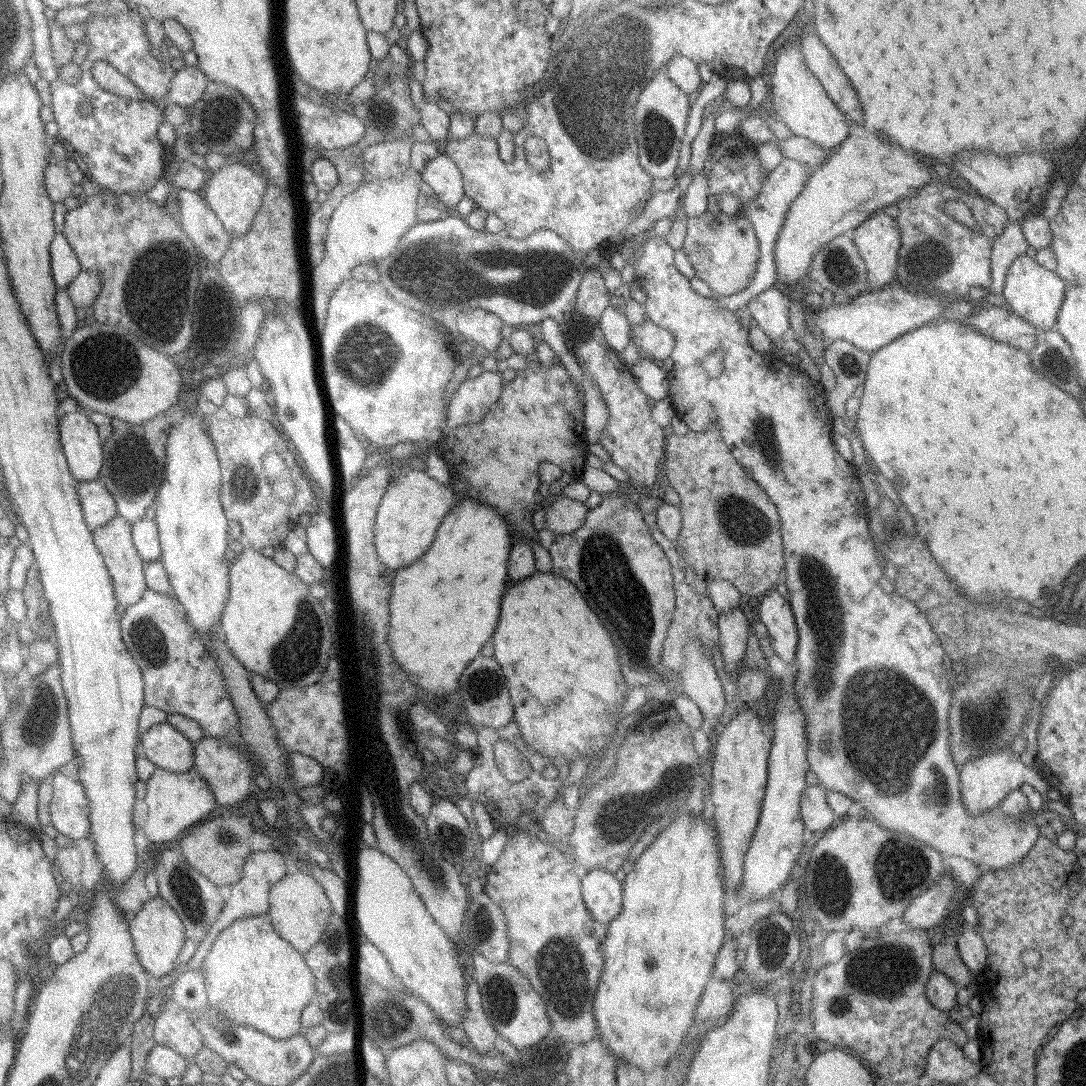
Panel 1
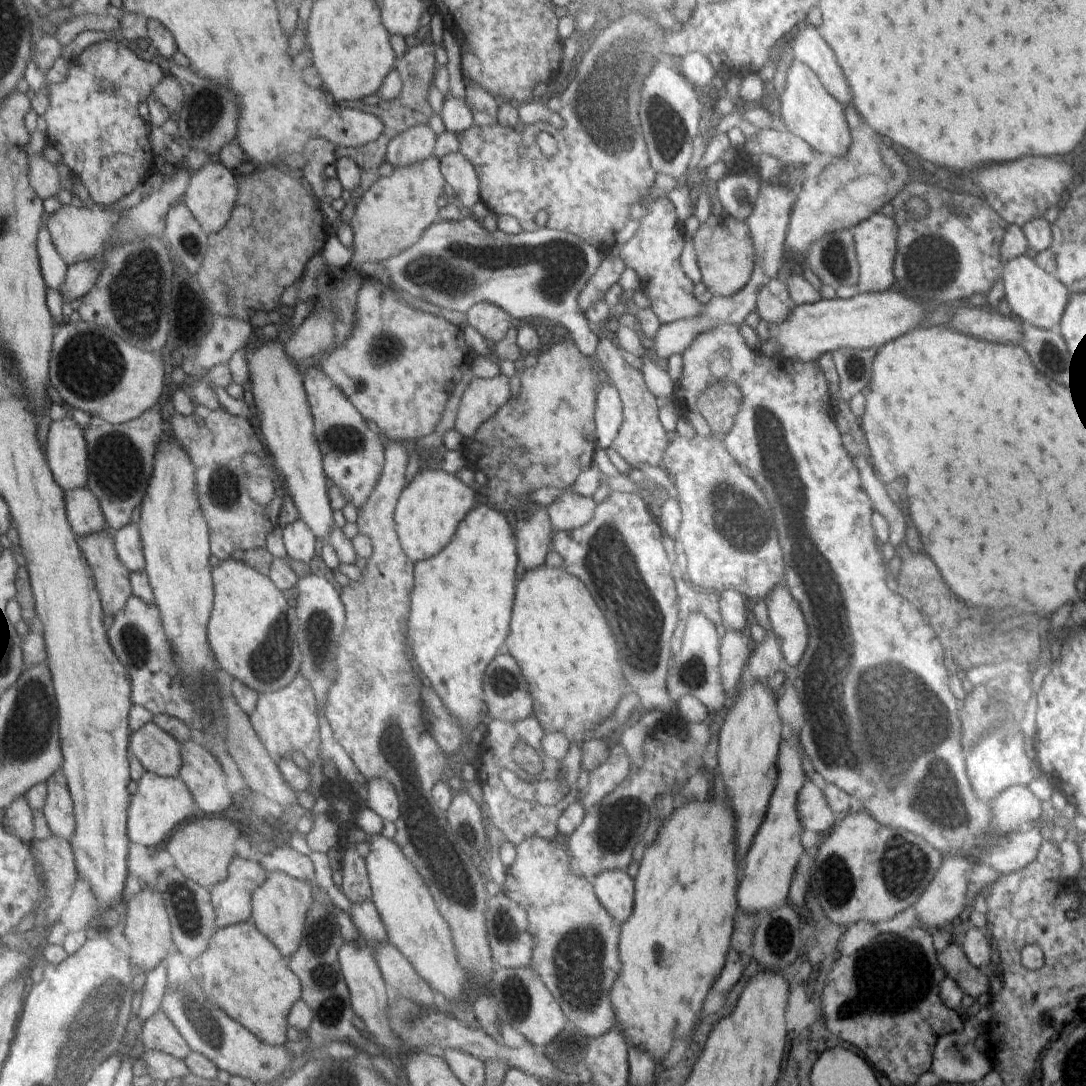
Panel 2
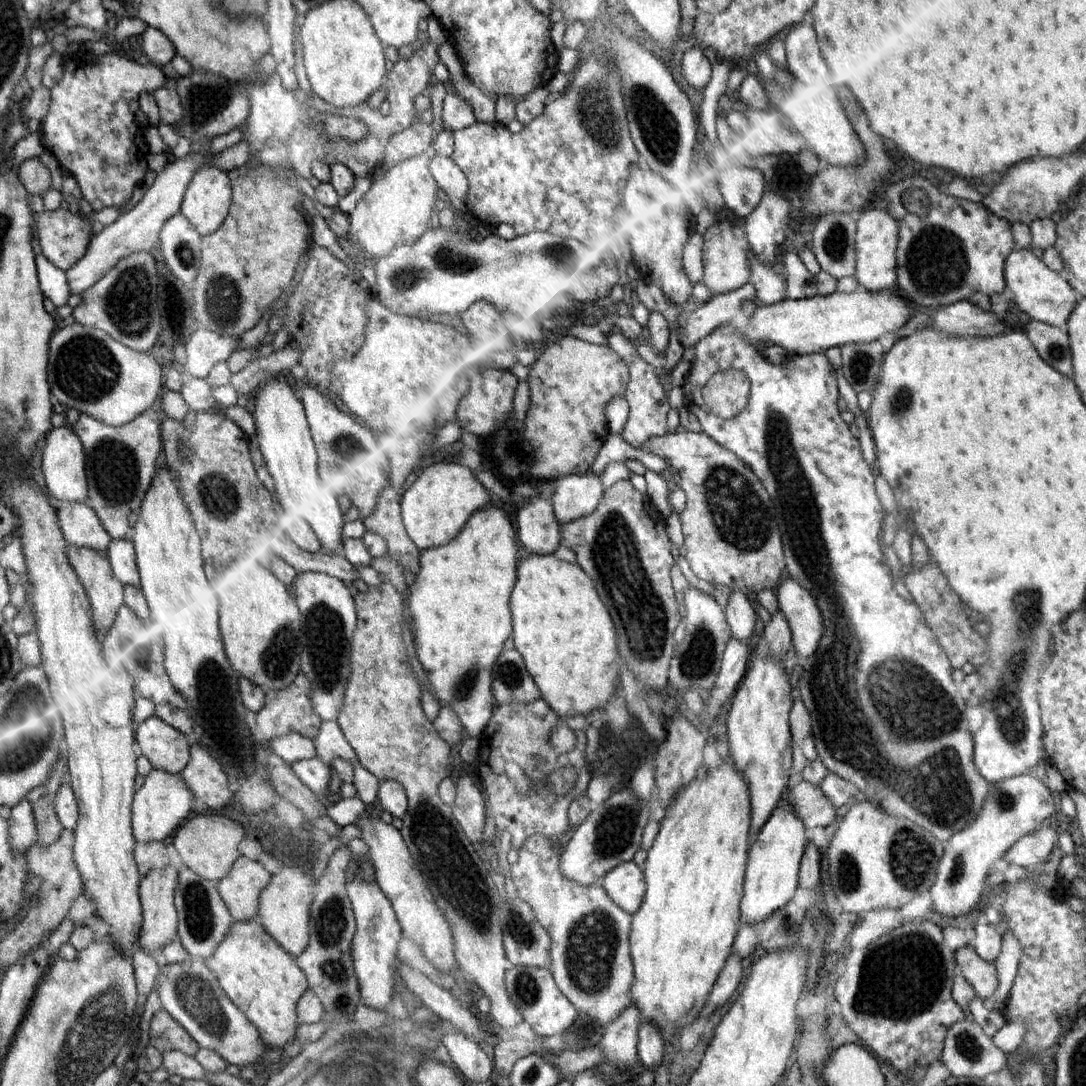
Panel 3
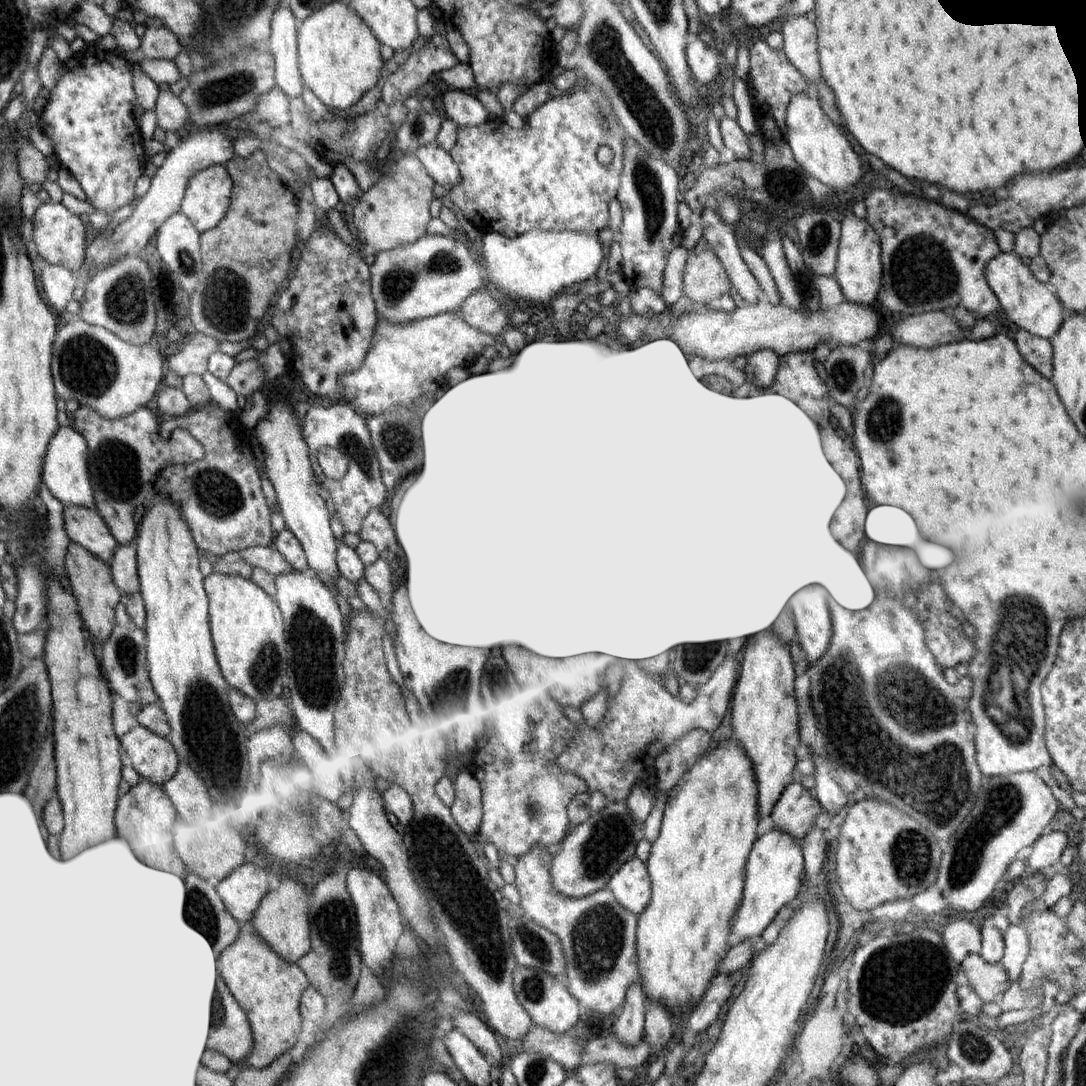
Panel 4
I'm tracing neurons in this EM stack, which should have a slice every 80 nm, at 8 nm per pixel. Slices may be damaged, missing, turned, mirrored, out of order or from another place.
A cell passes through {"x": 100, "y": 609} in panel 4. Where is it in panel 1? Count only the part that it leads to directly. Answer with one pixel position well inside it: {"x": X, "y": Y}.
{"x": 128, "y": 572}

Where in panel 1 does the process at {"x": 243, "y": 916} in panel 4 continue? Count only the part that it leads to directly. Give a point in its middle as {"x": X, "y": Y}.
{"x": 264, "y": 870}

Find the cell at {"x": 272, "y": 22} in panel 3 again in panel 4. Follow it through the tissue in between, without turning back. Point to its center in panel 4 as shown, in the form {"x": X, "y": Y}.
{"x": 283, "y": 43}

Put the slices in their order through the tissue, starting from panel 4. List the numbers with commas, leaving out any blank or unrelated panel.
4, 3, 2, 1

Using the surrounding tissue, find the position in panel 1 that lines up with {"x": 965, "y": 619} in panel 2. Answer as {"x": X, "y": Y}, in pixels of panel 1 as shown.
{"x": 962, "y": 619}

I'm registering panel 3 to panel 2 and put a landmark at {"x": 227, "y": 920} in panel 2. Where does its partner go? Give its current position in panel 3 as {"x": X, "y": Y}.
{"x": 233, "y": 915}

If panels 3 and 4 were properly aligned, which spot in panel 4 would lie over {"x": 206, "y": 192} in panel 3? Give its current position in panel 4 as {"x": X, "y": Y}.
{"x": 205, "y": 190}

